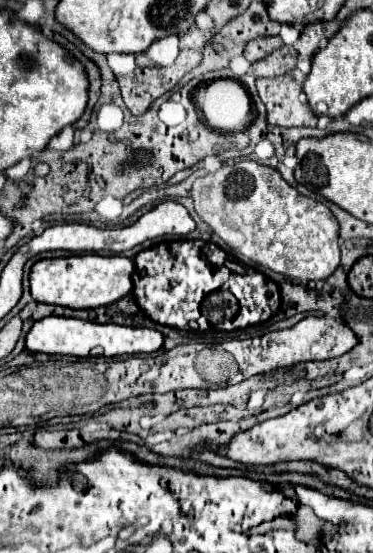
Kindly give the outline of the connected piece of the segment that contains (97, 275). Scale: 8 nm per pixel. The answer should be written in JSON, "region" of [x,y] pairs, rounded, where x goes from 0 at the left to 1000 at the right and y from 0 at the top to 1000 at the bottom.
{"region":[[[188,461],[161,468],[107,468],[80,486],[80,530],[102,548],[166,552],[188,559],[257,559],[327,541],[354,523],[359,476],[338,465]]]}

